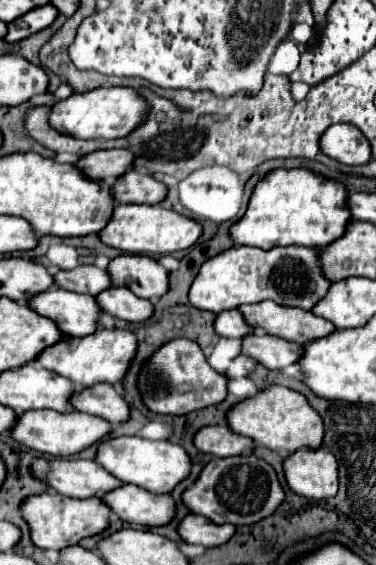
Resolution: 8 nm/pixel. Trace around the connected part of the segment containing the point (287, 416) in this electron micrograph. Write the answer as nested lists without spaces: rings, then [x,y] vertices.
[[[270,386],[262,392],[258,392],[254,398],[248,398],[234,406],[228,412],[228,422],[230,428],[242,436],[252,438],[256,444],[266,446],[270,450],[284,450],[288,454],[300,450],[300,448],[310,448],[318,450],[322,446],[324,438],[324,424],[322,416],[308,404],[306,396],[300,392],[294,392],[284,386]]]

